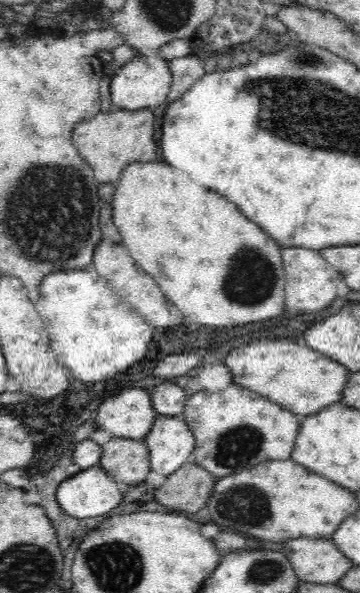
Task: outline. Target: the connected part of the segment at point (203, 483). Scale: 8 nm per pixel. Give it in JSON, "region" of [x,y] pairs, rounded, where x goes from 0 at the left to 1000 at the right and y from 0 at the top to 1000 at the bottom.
{"region":[[[519,779],[461,803],[450,820],[428,826],[428,843],[481,860],[547,863],[589,838],[606,809],[547,779]]]}

